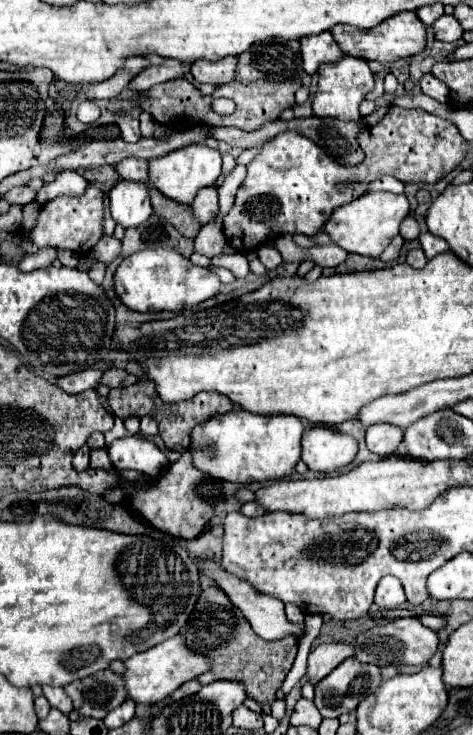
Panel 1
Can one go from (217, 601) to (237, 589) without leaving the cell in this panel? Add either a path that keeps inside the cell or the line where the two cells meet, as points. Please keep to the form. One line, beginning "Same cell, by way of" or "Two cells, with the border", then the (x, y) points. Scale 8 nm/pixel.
Two cells, with the border (215, 585), (218, 585), (226, 593), (226, 596), (230, 598), (234, 606), (240, 608), (242, 614), (252, 625), (254, 632), (260, 638), (263, 638)

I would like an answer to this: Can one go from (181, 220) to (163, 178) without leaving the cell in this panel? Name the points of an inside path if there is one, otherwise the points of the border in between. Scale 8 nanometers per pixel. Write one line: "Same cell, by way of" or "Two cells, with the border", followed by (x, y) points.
Two cells, with the border (149, 184), (154, 185), (164, 196), (180, 204), (191, 205)

